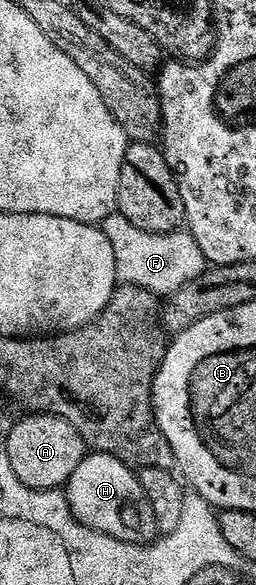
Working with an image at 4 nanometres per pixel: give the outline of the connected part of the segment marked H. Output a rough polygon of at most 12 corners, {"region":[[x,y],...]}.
{"region":[[87,453],[64,487],[89,530],[134,546],[159,537],[138,474]]}

